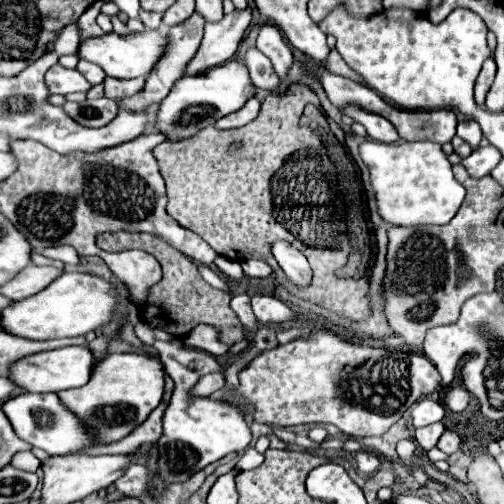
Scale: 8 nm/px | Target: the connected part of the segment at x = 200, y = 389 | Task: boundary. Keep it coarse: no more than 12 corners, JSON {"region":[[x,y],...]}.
{"region":[[218,374],[200,378],[190,396],[208,398],[224,388],[224,378]]}

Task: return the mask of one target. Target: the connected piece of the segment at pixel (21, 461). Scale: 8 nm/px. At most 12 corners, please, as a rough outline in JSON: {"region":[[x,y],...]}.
{"region":[[32,452],[14,454],[14,468],[36,472],[40,460]]}

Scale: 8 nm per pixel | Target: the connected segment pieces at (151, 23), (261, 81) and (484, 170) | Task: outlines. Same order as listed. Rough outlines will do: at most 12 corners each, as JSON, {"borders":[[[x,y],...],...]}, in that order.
{"borders":[[[144,12],[138,18],[154,30],[162,24],[162,14]],[[248,48],[244,66],[256,88],[274,92],[278,74],[270,58]],[[492,144],[462,160],[470,176],[482,178],[502,160]]]}

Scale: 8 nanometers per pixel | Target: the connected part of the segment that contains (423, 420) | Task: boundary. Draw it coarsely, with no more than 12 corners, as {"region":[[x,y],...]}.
{"region":[[432,398],[412,406],[414,428],[440,422],[444,408]]}

